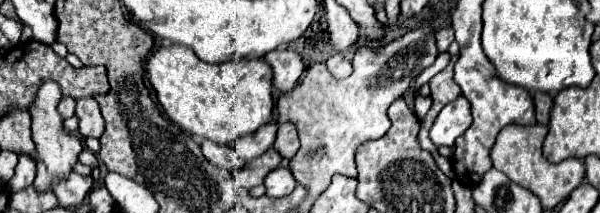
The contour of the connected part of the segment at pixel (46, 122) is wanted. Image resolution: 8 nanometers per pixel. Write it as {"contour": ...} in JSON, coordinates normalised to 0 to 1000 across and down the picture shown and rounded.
{"contour":[[[77,376],[63,423],[60,488],[50,507],[50,535],[57,545],[57,667],[63,685],[63,761],[60,761],[63,808],[57,845],[60,901],[83,901],[93,854],[110,845],[123,770],[130,761],[130,723],[137,714],[137,667],[127,638],[103,620],[103,545],[93,516],[100,460],[103,460],[100,404],[87,376]]]}

